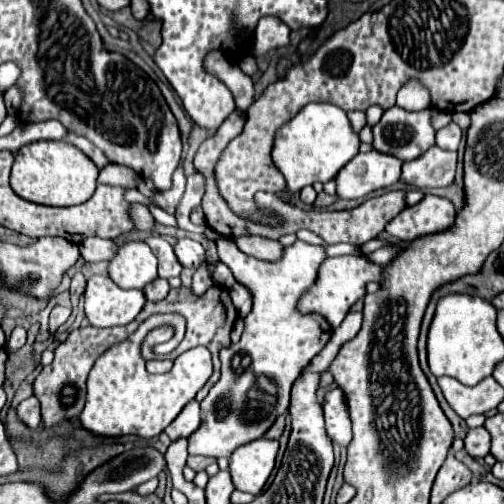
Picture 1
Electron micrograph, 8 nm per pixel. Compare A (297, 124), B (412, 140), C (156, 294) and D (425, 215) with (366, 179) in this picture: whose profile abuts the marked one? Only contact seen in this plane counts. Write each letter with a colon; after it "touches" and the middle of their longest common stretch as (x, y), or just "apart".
A: touches (345, 164)
B: touches (388, 154)
C: apart
D: apart

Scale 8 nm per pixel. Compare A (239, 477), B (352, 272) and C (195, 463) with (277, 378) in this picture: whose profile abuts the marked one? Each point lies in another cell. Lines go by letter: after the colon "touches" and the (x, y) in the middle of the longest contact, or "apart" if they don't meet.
A: touches (244, 444)
B: touches (307, 290)
C: touches (203, 455)

